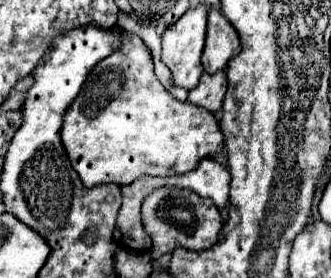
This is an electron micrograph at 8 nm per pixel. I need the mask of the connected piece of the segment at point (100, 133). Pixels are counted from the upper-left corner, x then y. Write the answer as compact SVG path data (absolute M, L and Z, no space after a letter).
M118 23L110 27L112 31L122 33L122 45L114 49L112 55L96 63L90 71L82 91L66 109L60 139L68 153L68 159L78 173L80 181L86 189L102 185L102 183L116 183L128 185L138 175L182 175L192 171L200 159L212 157L224 147L224 137L214 113L206 111L204 107L192 103L180 103L174 99L156 79L152 55L148 47L136 35L122 29Z

